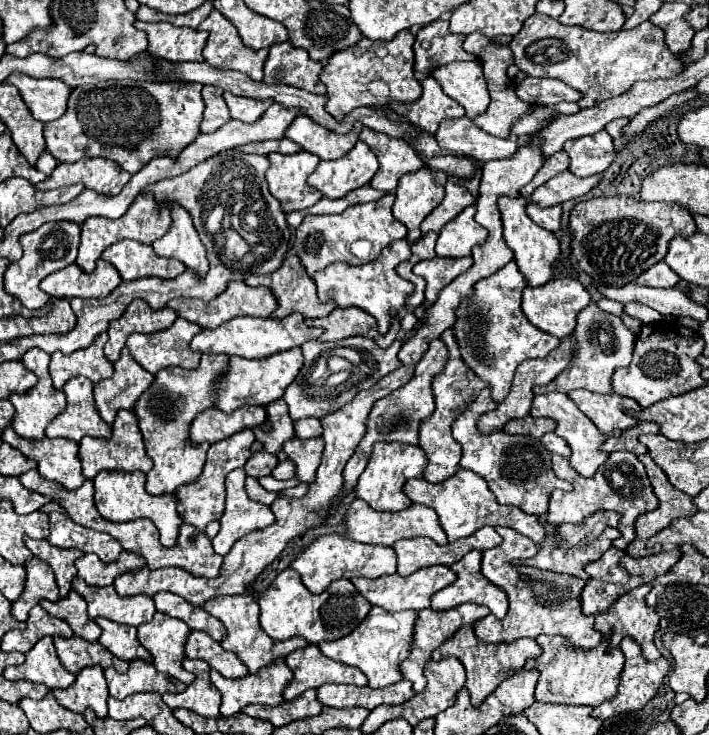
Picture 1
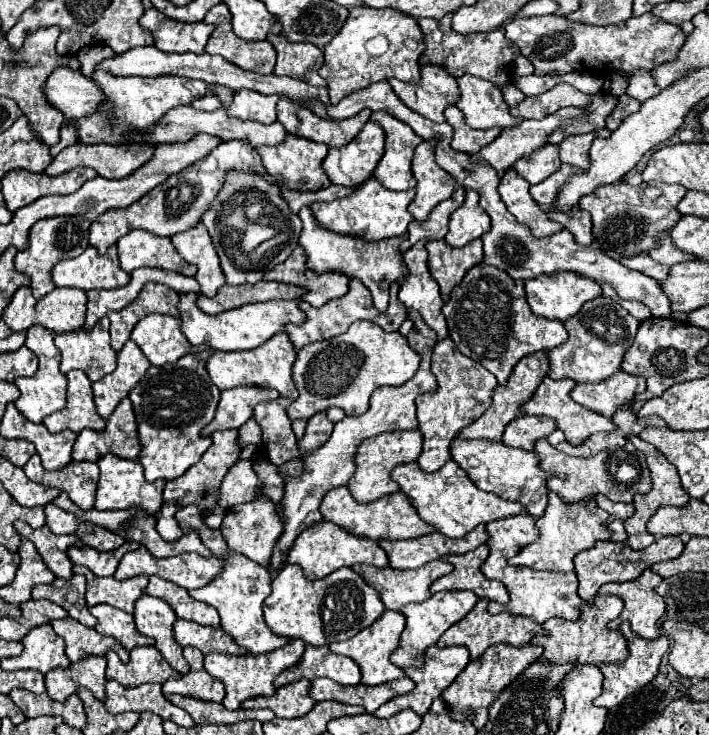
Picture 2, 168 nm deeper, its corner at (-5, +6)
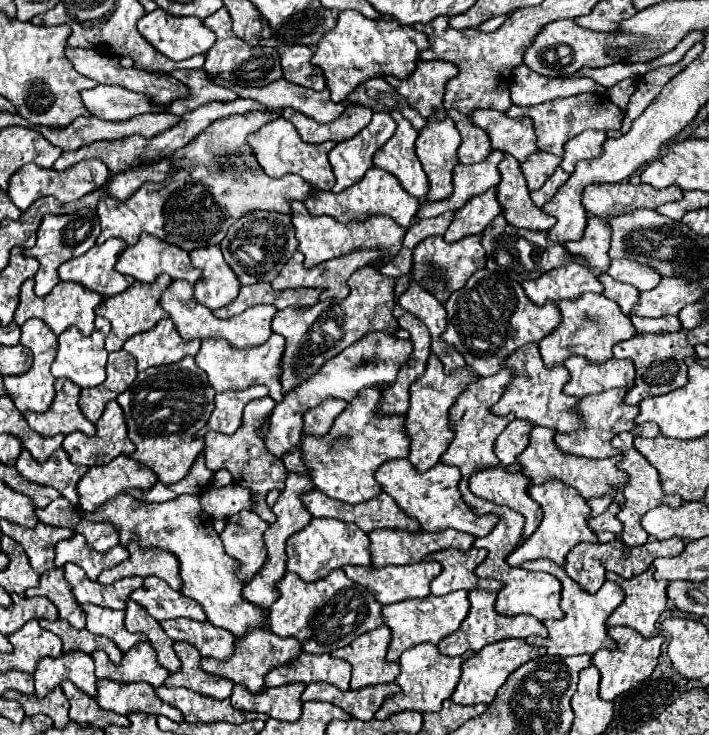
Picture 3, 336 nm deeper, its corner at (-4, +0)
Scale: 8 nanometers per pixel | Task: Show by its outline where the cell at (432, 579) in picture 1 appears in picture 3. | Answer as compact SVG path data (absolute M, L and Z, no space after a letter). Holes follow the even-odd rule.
M422 561L422 563L414 563L414 565L404 565L404 567L388 565L388 567L376 569L376 567L346 565L342 569L354 583L360 583L370 593L374 593L374 597L380 603L390 605L390 603L398 603L398 601L404 601L404 599L422 599L422 597L426 597L430 593L430 583L432 583L432 579L436 579L440 575L442 565L438 561Z

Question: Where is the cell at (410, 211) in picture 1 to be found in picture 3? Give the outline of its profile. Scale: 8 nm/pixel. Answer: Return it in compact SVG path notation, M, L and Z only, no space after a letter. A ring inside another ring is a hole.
M444 117L444 121L428 119L426 129L416 139L416 155L422 163L424 173L428 175L430 189L426 201L442 201L452 193L452 171L458 163L456 149L460 143L460 133L454 127L454 121Z

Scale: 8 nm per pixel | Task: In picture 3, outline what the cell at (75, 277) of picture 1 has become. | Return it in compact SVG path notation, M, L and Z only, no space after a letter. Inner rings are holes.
M108 239L102 245L94 245L82 257L60 265L60 281L74 281L90 291L112 297L126 291L136 279L114 271L114 265L126 245L120 239Z

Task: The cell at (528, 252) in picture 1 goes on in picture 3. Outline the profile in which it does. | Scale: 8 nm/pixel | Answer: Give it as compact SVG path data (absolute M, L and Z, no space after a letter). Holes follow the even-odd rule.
M506 155L500 161L498 171L502 175L502 181L498 185L498 201L504 209L504 217L508 219L508 223L518 225L522 229L532 229L532 231L552 229L556 219L546 215L542 209L538 209L532 203L518 159L514 159L512 155Z

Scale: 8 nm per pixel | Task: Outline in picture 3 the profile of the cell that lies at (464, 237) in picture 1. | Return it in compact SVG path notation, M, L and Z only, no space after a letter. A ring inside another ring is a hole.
M490 189L482 195L476 195L462 209L456 211L452 225L444 233L444 241L456 243L468 235L482 233L500 211L502 211L502 207L496 199L496 189Z

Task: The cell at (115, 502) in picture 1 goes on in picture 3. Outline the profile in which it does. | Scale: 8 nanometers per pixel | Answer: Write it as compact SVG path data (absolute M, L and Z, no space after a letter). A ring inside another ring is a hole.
M120 455L106 465L90 467L84 479L80 479L80 509L92 513L106 501L124 495L126 489L136 487L148 491L156 481L158 477L154 471L146 471L146 467L138 467L138 463L134 463L130 457Z

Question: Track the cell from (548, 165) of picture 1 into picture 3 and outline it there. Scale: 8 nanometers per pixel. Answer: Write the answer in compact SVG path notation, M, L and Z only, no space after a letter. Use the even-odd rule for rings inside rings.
M538 151L528 155L528 159L520 163L520 169L528 181L530 191L538 191L546 183L546 179L556 171L558 165L560 165L560 157Z

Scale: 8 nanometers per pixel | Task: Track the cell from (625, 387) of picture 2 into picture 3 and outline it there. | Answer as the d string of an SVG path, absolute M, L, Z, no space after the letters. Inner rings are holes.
M568 359L564 365L570 371L570 381L564 385L564 393L578 399L616 387L632 389L636 381L636 369L628 359L610 359L610 363L598 367L586 363L586 359Z

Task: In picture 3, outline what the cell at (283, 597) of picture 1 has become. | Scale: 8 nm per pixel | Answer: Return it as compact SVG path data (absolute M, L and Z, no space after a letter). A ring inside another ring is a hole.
M342 569L314 583L304 583L298 575L286 573L276 591L278 599L268 609L270 631L278 637L296 637L306 653L332 653L384 623L382 603L366 587L350 581Z

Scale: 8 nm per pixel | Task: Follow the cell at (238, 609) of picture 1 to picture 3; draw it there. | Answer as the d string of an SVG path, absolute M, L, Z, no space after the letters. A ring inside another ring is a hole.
M122 495L122 499L106 503L102 511L80 511L80 515L94 523L114 525L120 535L122 547L130 545L132 539L138 539L138 545L142 549L164 549L174 553L180 561L180 575L184 581L182 595L198 601L212 625L230 631L236 639L242 639L250 629L266 627L262 607L248 603L242 597L244 583L238 579L240 561L232 559L224 551L222 541L214 531L212 519L208 515L204 517L198 495L180 495L166 503L142 503L130 495Z

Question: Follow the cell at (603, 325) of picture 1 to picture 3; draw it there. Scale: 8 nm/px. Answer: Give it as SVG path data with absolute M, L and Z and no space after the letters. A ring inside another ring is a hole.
M586 293L586 295L580 295L576 303L558 303L558 309L562 313L562 327L558 327L558 331L552 331L540 343L542 359L550 369L556 365L562 365L568 357L574 357L574 355L584 357L590 363L606 363L608 359L612 359L612 347L616 343L628 341L636 335L636 329L630 317L626 317L620 311L620 307L614 301L606 299L604 295Z

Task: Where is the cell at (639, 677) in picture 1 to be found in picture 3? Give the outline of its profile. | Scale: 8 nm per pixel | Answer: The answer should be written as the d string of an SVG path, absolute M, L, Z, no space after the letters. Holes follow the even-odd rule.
M610 627L608 635L618 643L618 647L614 651L608 651L608 649L596 651L592 655L592 665L600 671L600 699L614 701L618 695L630 691L632 687L636 687L638 683L642 683L644 679L648 679L652 675L652 671L658 663L658 655L660 655L664 637L658 635L658 637L646 639L630 627Z

